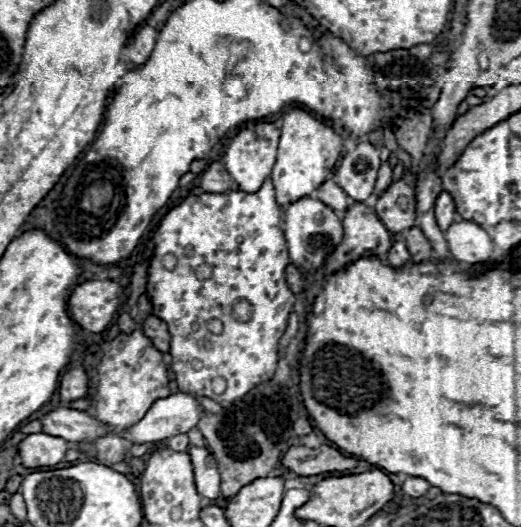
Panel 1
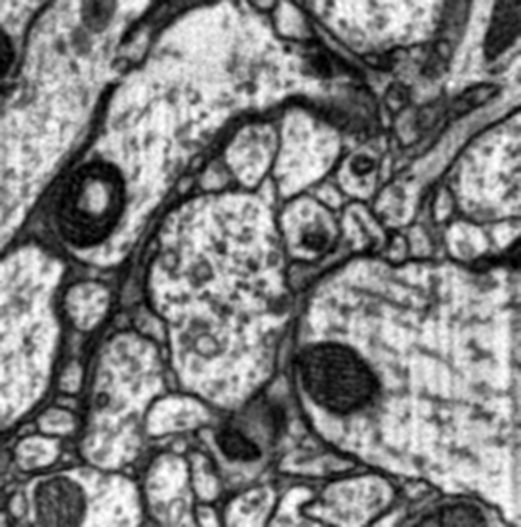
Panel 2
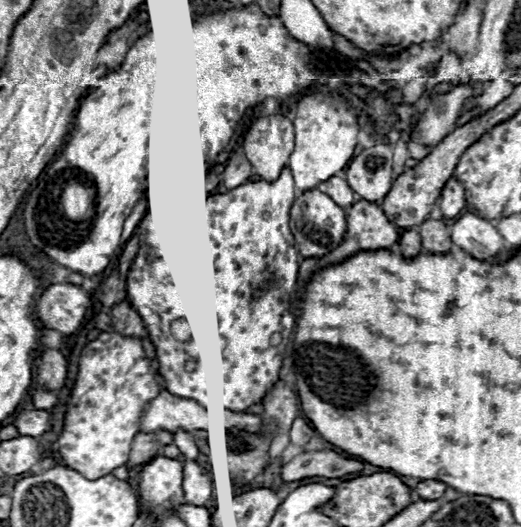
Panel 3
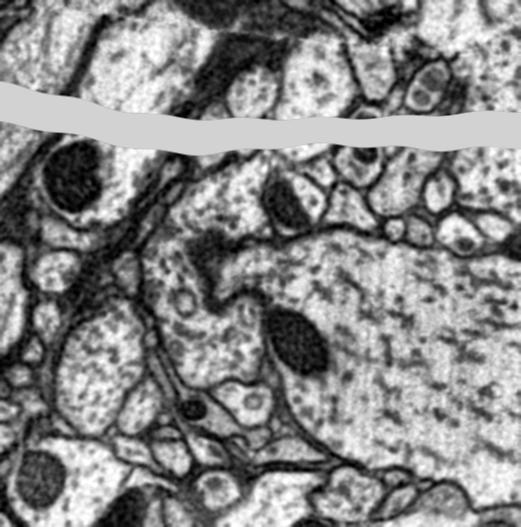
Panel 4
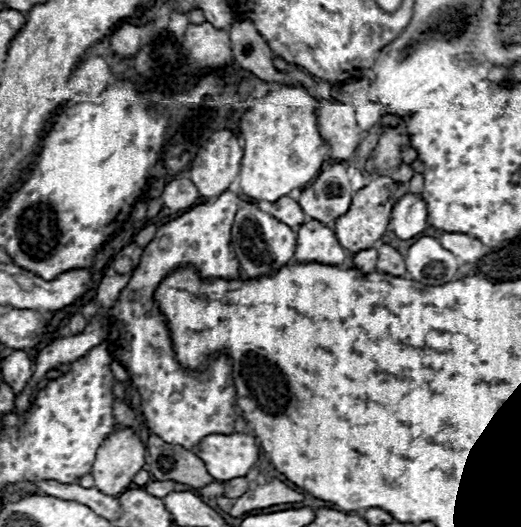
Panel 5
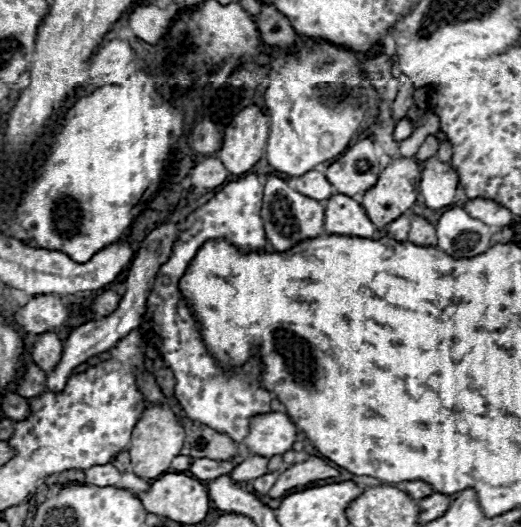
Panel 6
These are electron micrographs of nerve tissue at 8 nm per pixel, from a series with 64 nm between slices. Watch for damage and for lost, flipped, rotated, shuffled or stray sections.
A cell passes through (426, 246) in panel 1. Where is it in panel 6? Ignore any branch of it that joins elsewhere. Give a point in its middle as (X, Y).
(422, 233)

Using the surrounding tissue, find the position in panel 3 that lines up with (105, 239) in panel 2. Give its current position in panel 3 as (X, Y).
(86, 242)

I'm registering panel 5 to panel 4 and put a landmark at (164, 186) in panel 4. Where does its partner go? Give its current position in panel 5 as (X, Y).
(133, 230)

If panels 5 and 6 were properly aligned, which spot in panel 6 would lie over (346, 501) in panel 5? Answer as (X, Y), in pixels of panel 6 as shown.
(385, 475)

